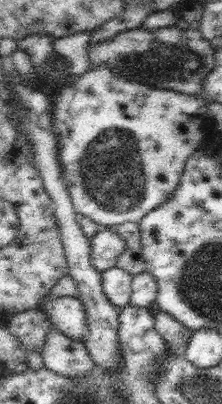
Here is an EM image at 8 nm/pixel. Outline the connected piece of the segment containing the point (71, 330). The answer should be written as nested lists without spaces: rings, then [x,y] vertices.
[[[49,295],[42,306],[54,326],[63,330],[70,338],[81,340],[88,331],[88,311],[80,297]]]

